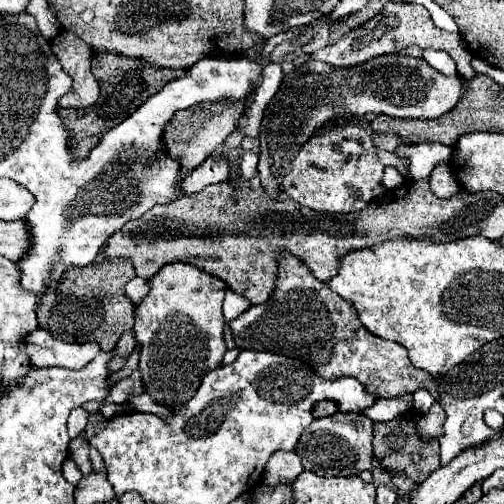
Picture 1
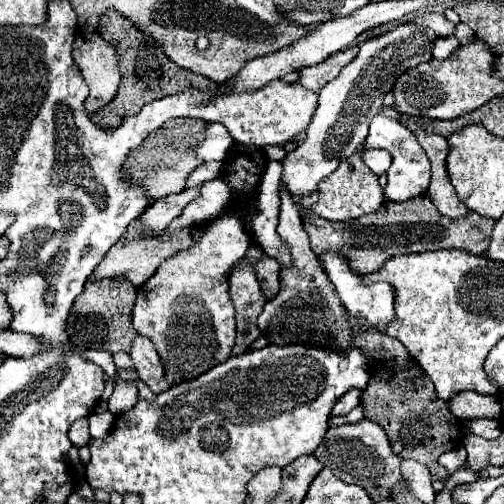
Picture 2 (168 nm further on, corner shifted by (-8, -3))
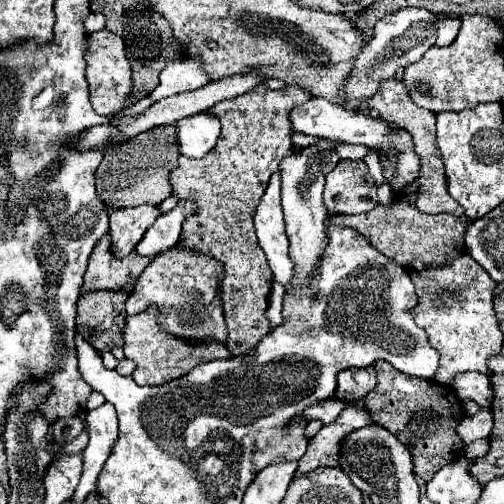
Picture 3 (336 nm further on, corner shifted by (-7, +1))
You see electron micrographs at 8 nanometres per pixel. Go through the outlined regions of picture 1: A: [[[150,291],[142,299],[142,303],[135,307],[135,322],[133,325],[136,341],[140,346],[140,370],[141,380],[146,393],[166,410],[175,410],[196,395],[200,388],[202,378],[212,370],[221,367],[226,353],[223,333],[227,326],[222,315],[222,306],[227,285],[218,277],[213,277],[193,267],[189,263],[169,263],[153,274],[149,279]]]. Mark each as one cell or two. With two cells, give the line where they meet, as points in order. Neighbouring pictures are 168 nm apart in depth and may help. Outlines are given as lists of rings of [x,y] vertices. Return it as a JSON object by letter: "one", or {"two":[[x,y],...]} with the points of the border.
{"A":"one"}

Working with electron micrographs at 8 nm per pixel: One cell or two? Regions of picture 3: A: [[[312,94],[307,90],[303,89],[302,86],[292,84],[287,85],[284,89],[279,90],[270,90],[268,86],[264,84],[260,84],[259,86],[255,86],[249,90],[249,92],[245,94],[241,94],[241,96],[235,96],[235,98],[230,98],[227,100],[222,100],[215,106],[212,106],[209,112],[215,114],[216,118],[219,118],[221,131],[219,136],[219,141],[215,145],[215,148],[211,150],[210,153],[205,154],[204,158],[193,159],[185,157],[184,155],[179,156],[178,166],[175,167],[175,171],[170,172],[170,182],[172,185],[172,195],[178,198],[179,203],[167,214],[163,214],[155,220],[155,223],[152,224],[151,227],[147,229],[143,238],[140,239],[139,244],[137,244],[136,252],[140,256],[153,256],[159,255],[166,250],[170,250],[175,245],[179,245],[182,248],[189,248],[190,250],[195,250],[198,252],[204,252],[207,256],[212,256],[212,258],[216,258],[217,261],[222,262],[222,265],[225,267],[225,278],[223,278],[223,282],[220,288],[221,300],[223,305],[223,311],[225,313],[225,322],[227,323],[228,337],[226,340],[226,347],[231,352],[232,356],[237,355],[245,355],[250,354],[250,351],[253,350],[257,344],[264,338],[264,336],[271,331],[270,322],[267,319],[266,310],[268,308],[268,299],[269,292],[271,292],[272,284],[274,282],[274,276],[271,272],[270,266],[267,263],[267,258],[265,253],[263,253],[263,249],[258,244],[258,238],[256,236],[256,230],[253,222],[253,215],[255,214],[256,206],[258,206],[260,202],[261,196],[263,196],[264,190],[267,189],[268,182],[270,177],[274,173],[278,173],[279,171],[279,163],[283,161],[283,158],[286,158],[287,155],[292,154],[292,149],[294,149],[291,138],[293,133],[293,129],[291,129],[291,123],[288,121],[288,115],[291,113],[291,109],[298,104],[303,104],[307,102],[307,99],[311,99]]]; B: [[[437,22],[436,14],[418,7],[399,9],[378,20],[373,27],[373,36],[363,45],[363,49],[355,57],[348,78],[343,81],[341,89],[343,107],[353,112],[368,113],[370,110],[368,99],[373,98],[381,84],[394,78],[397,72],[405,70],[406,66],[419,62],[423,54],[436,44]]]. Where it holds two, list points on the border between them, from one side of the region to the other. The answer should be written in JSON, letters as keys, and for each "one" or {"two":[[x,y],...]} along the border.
{"A":{"two":[[179,201],[191,199],[195,202],[196,208],[182,223],[178,244]]},"B":"one"}

